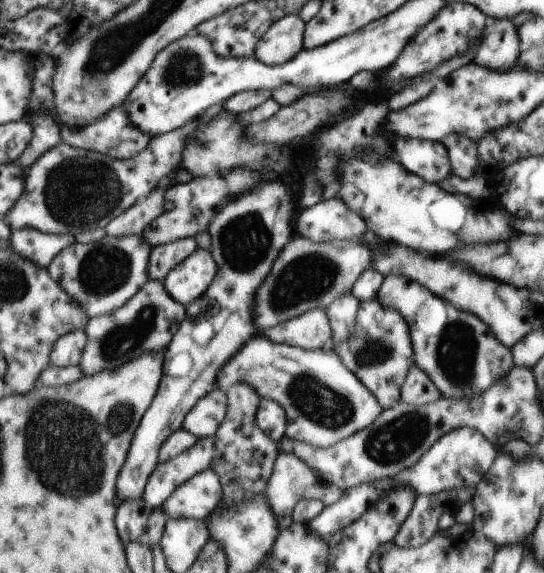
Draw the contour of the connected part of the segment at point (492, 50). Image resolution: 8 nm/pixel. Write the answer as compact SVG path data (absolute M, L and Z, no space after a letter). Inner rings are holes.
M489 18L473 63L500 72L510 70L519 57L517 28L507 18Z

